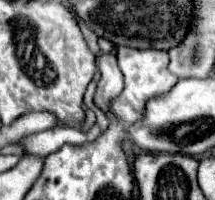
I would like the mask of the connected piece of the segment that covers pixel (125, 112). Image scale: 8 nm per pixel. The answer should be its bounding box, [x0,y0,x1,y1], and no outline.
[108,47,178,125]

